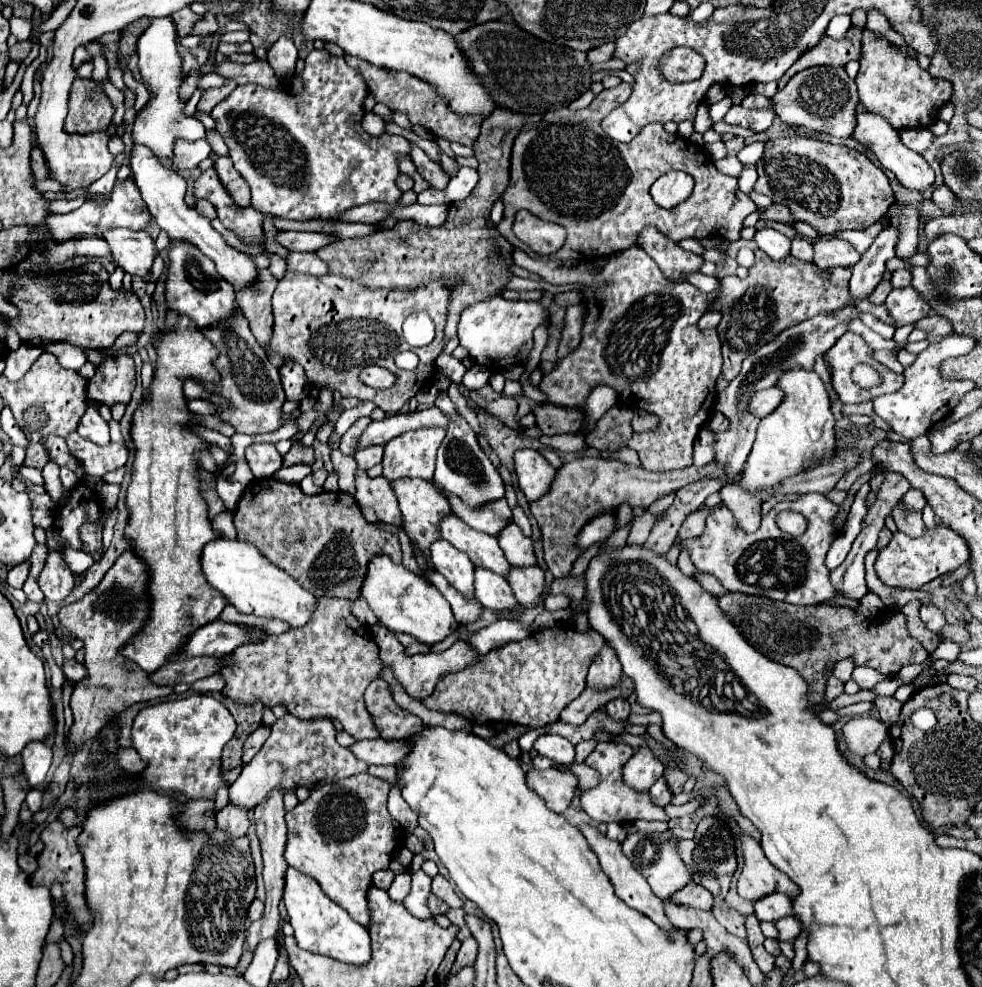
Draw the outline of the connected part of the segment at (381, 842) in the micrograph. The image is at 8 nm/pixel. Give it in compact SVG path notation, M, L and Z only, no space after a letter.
M360 773L314 789L310 797L298 803L290 811L290 817L286 817L288 845L284 857L288 865L318 881L322 891L362 927L370 925L366 893L372 885L372 875L380 869L388 869L388 863L402 843L402 827L386 809L388 793L388 781Z

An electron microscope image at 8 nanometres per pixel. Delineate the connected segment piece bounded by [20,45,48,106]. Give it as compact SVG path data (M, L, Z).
M40 45L39 56L26 68L20 87L20 90L23 93L23 104L26 106L29 105L34 95L33 84L35 71L41 66L42 63L47 61L47 58L48 55L46 48L43 45Z

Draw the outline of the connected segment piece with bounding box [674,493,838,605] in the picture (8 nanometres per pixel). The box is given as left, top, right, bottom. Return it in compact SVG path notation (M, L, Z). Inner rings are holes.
M820 493L800 495L798 501L780 501L766 515L756 533L744 533L736 529L736 521L728 507L716 507L706 519L706 529L702 535L692 539L674 539L674 545L690 551L690 559L698 571L714 575L728 591L740 591L750 595L764 595L768 599L786 601L792 605L818 605L826 599L836 597L830 585L830 571L824 565L826 551L830 549L832 519L838 513L838 505L828 501ZM780 511L798 511L808 519L808 529L800 537L790 537L776 525L776 515Z

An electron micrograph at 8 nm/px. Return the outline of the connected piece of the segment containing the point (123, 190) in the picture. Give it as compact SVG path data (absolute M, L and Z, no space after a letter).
M128 177L124 181L116 181L114 189L108 193L106 203L96 203L96 201L86 201L80 209L70 211L66 215L48 215L44 221L44 227L50 233L52 241L70 241L76 237L102 237L104 231L108 229L132 229L132 231L144 231L150 225L152 217L148 213L148 207L144 205L144 199L140 197L140 191L136 189L136 183Z

